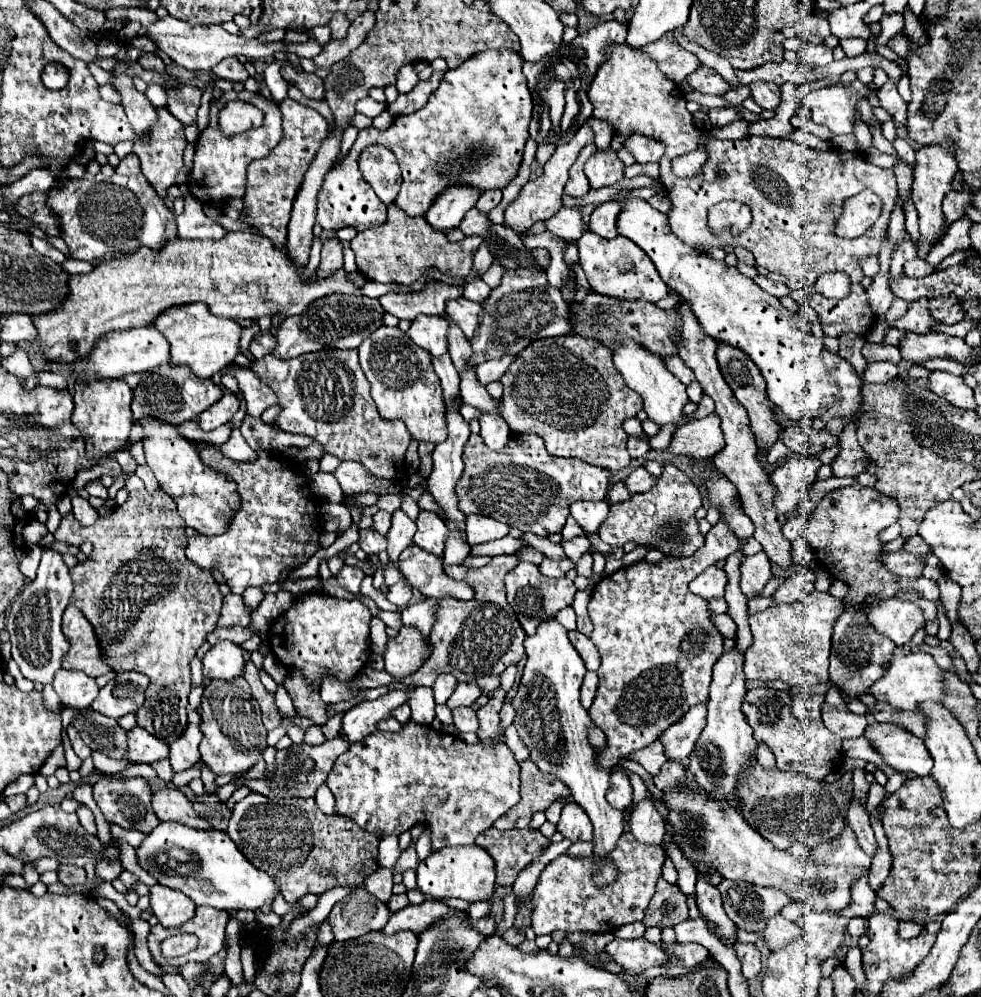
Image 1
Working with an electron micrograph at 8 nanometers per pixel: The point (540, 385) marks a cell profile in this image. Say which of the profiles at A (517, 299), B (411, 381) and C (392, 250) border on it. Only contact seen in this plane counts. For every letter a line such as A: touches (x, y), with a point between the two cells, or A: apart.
A: touches (543, 338)
B: apart
C: apart

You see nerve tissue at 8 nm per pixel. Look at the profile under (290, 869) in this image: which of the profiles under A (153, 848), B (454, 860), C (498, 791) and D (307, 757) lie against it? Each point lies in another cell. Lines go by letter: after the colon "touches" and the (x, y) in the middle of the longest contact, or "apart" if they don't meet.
A: touches (253, 862)
B: apart
C: touches (356, 823)
D: touches (280, 798)

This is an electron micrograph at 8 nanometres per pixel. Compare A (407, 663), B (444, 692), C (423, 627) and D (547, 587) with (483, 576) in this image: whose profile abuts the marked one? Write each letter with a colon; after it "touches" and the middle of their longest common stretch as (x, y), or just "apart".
A: touches (425, 660)
B: touches (445, 673)
C: touches (435, 620)
D: touches (509, 602)

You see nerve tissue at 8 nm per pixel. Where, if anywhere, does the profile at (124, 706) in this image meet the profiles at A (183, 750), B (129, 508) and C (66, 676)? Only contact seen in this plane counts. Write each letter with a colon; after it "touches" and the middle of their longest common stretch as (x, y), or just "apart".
A: apart
B: touches (146, 687)
C: touches (95, 698)

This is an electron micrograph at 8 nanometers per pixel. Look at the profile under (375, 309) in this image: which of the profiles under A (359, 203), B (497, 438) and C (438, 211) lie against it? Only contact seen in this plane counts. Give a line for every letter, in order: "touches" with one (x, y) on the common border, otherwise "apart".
A: apart
B: apart
C: apart

